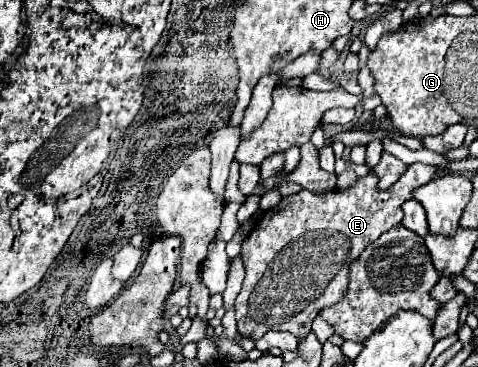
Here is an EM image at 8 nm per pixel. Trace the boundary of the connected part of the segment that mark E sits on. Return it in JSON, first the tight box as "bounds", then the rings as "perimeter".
{"bounds":[235,162,447,340],"perimeter":[[[417,162],[407,166],[405,174],[391,188],[379,190],[377,188],[379,178],[377,174],[373,174],[373,170],[369,170],[367,176],[357,178],[357,182],[347,190],[329,190],[321,194],[301,190],[297,194],[283,198],[277,206],[269,208],[259,220],[259,224],[251,230],[251,234],[243,240],[241,248],[247,274],[243,280],[243,288],[235,300],[239,334],[259,340],[267,330],[289,330],[299,340],[303,340],[311,332],[311,322],[317,316],[317,312],[345,298],[351,262],[359,258],[359,254],[383,232],[399,226],[403,218],[401,204],[411,198],[413,188],[443,176],[445,172],[447,168]]]}

